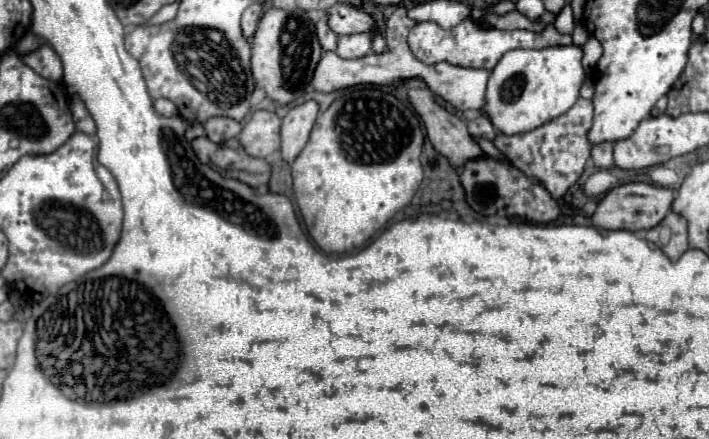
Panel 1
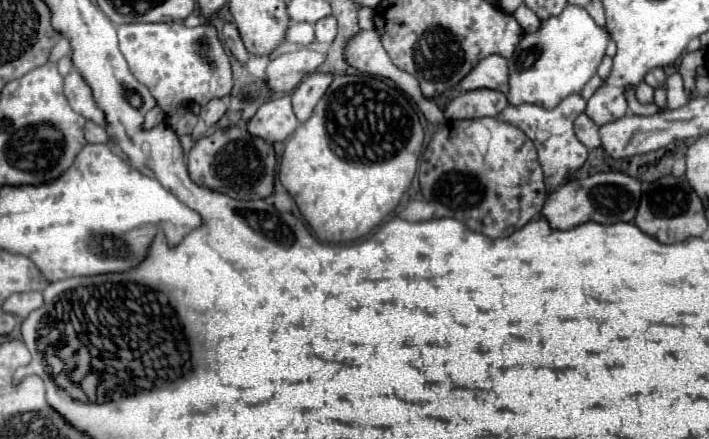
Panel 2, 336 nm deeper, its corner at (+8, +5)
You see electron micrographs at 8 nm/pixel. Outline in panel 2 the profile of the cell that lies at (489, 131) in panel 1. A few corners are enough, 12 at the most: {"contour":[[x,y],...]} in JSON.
{"contour":[[472,90],[456,96],[448,120],[496,116],[508,100],[502,92]]}

